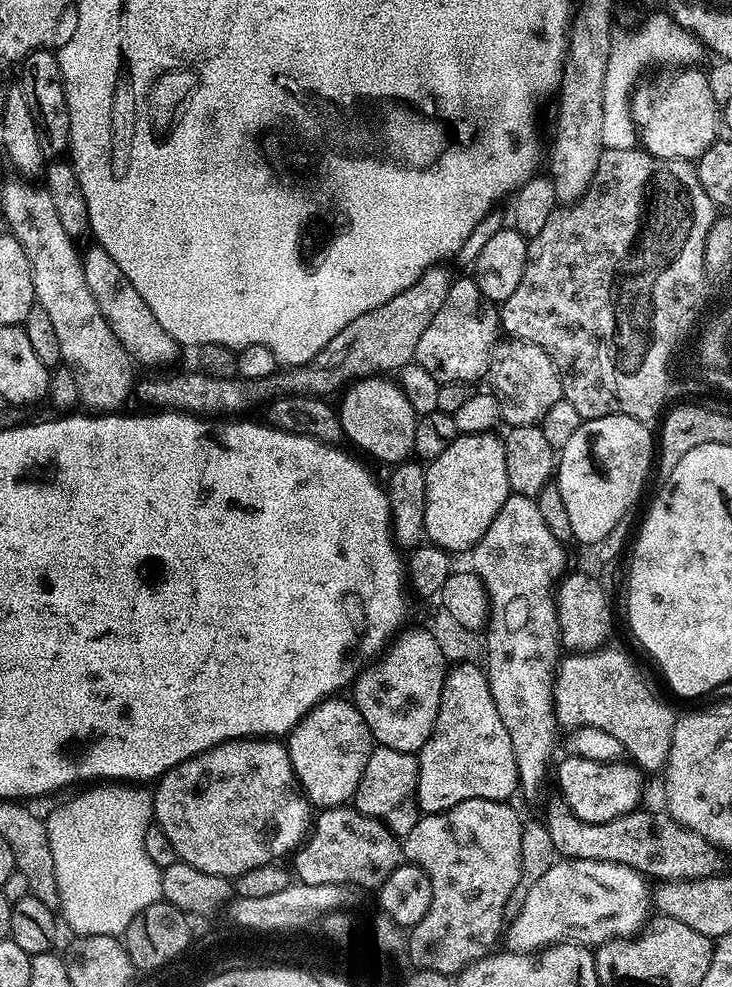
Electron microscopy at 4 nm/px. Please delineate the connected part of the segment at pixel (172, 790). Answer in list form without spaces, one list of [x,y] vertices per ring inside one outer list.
[[[276,738],[231,740],[225,744],[214,746],[202,754],[198,754],[194,758],[182,762],[178,766],[174,766],[165,776],[155,781],[152,811],[154,813],[155,823],[165,832],[166,838],[170,840],[170,844],[176,851],[177,857],[183,863],[194,866],[198,870],[206,870],[206,874],[218,874],[219,876],[227,876],[229,878],[238,877],[246,870],[252,870],[263,864],[273,863],[274,858],[280,858],[276,856],[282,856],[284,854],[286,856],[288,853],[291,853],[303,841],[310,828],[310,816],[308,820],[310,805],[304,799],[296,783],[287,747]]]

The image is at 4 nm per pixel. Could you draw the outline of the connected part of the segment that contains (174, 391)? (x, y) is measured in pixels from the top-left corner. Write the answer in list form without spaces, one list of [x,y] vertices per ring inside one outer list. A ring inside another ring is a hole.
[[[440,262],[433,264],[424,271],[422,278],[418,278],[418,282],[414,282],[414,286],[410,286],[402,294],[394,294],[390,302],[382,302],[382,306],[354,318],[354,322],[350,322],[346,330],[334,334],[328,345],[310,363],[303,364],[300,368],[281,371],[259,384],[254,380],[239,378],[210,378],[191,370],[152,370],[149,371],[152,372],[149,376],[144,376],[141,380],[139,377],[135,381],[135,399],[137,396],[142,403],[148,404],[144,406],[152,410],[177,410],[193,414],[244,414],[256,402],[256,388],[260,395],[268,395],[268,398],[287,393],[328,398],[331,392],[339,393],[345,386],[365,376],[395,373],[413,363],[418,341],[426,331],[426,326],[434,322],[434,314],[442,310],[442,302],[446,302],[446,294],[450,294],[454,273],[442,265]]]

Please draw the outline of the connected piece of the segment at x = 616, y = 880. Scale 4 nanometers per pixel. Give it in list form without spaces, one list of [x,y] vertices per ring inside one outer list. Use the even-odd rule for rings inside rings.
[[[557,859],[556,864],[550,866],[546,874],[542,874],[542,878],[532,882],[526,894],[526,902],[522,902],[522,910],[518,912],[518,918],[507,925],[507,951],[531,954],[550,948],[553,944],[599,946],[608,940],[631,938],[645,927],[649,919],[650,888],[648,892],[648,884],[649,881],[636,869],[618,862]]]

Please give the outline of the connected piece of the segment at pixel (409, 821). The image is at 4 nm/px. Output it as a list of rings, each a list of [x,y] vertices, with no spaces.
[[[373,747],[370,762],[366,762],[366,770],[362,770],[362,782],[358,782],[354,807],[362,814],[382,822],[398,838],[410,834],[422,815],[416,802],[419,769],[419,759],[411,752]]]

